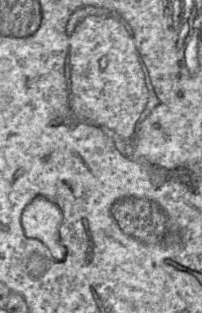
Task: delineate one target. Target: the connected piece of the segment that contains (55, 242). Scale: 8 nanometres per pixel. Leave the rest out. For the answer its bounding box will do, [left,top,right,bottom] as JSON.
[21,196,66,261]

